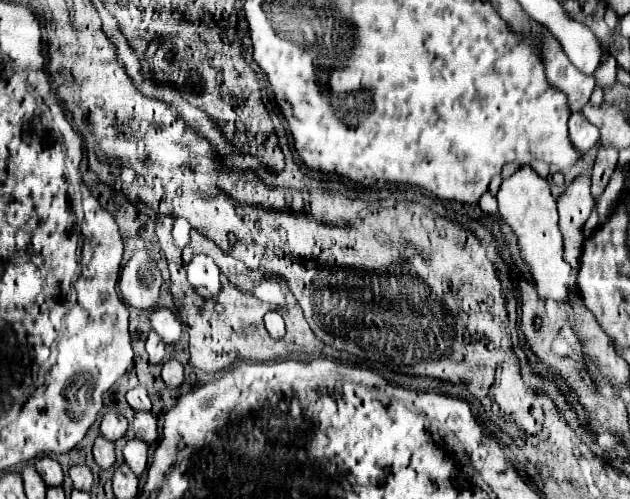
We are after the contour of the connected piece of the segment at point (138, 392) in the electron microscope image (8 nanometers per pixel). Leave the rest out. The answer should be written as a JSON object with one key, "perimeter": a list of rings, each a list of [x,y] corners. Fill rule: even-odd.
{"perimeter":[[[136,387],[132,389],[128,395],[126,395],[130,407],[134,411],[150,411],[150,399],[148,399],[148,393],[144,387]]]}

